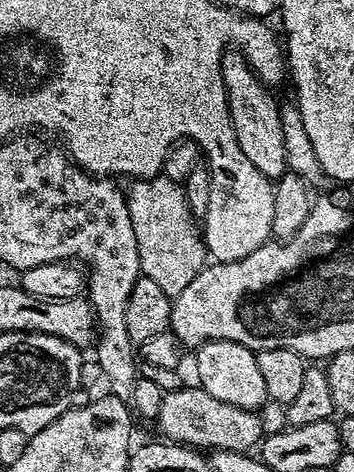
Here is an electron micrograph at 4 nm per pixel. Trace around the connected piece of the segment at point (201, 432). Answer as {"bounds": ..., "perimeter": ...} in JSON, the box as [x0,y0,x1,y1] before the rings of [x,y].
{"bounds":[154,385,264,452],"perimeter":[[[198,385],[179,387],[176,391],[168,390],[163,396],[159,412],[154,422],[159,423],[159,431],[164,440],[186,445],[192,449],[213,451],[250,452],[251,446],[264,438],[263,423],[259,420],[259,411],[237,409],[237,405],[225,405],[225,401],[217,401],[217,397],[209,397],[205,389]]]}

